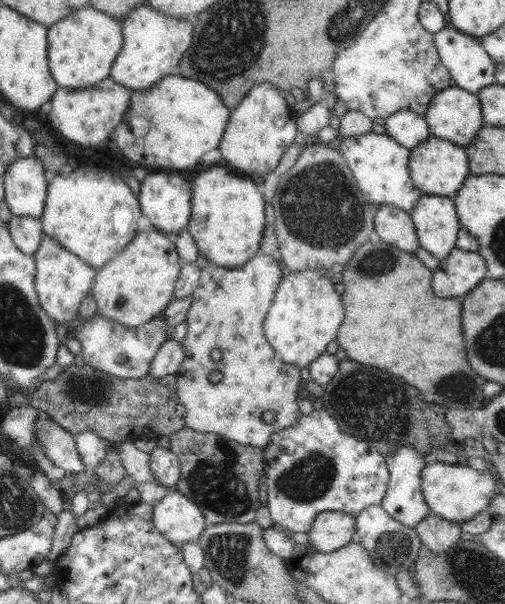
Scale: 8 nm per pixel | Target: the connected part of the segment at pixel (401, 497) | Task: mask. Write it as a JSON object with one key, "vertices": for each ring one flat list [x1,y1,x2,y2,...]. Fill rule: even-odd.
{"vertices":[[410,445,398,448,385,459,389,470,389,481,380,505,394,520,415,529,416,525,424,520,424,517,432,514,431,508,424,502,420,478,420,471,429,463,423,454]]}

